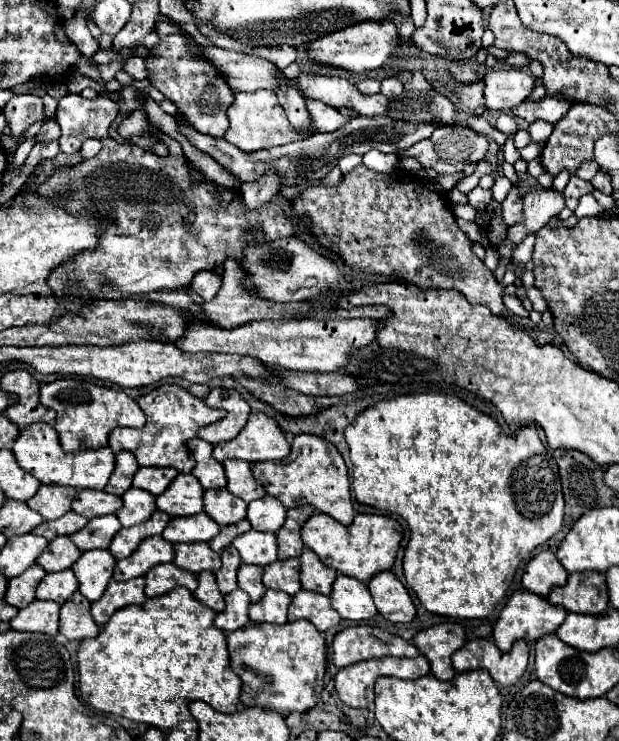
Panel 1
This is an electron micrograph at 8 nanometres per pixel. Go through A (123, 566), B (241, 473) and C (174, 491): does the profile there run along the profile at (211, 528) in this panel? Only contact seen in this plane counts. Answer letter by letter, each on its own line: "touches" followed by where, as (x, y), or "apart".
A: touches (166, 540)
B: apart
C: touches (186, 515)

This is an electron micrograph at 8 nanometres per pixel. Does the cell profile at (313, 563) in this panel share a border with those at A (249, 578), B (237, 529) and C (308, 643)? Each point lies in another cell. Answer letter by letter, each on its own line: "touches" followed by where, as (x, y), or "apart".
A: apart
B: apart
C: apart

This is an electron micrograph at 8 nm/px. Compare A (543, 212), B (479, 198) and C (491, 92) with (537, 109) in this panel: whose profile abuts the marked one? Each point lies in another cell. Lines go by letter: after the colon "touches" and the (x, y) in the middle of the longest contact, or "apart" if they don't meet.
A: apart
B: apart
C: touches (518, 104)

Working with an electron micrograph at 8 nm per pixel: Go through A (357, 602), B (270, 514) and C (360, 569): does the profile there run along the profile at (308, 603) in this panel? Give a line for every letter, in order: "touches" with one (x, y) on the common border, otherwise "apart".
A: touches (334, 608)
B: apart
C: apart

